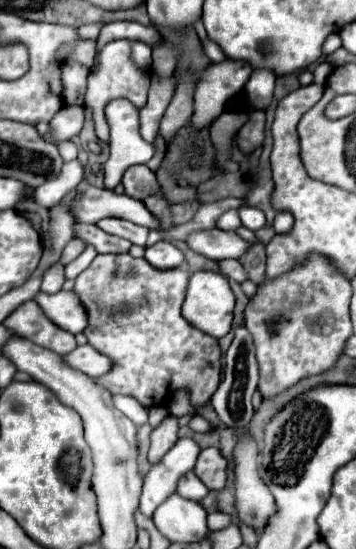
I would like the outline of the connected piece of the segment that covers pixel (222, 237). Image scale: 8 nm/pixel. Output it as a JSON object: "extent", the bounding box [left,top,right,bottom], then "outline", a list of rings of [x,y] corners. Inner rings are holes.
{"extent":[186,229,250,261],"outline":[[[206,229],[206,231],[194,231],[186,237],[186,245],[208,257],[208,259],[214,259],[214,261],[220,261],[220,259],[238,259],[248,247],[250,243],[240,239],[236,233],[232,231],[222,231],[222,229]]]}

